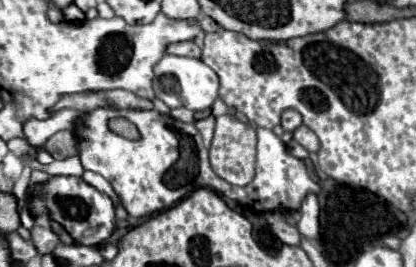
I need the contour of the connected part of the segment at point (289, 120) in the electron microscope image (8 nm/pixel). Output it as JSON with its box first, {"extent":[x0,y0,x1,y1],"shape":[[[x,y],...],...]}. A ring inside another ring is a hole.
{"extent":[281,109,303,131],"shape":[[[295,109],[283,111],[283,115],[281,115],[281,127],[285,131],[295,131],[301,123],[303,123],[303,117],[299,115],[299,111],[295,111]]]}

